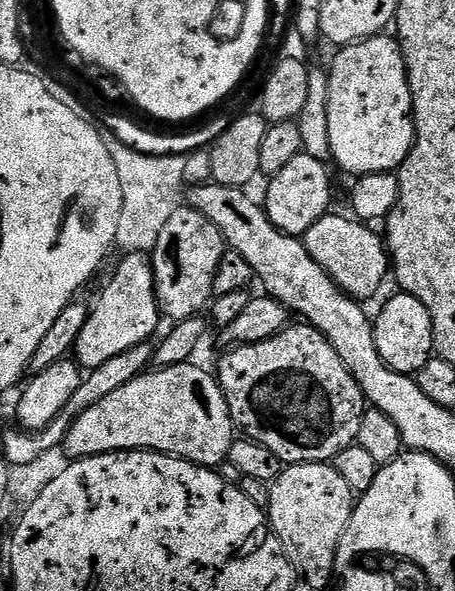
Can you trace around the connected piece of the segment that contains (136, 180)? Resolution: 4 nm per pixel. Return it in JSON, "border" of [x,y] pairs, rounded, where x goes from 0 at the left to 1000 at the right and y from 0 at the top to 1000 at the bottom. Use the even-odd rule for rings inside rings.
{"border":[[[235,213],[215,217],[215,232],[224,245],[240,254],[257,281],[268,306],[266,371],[259,372],[255,416],[273,426],[327,428],[343,415],[345,399],[380,360],[398,350],[398,335],[407,313],[407,262],[376,261],[341,266],[310,261],[279,244],[266,242]]]}

